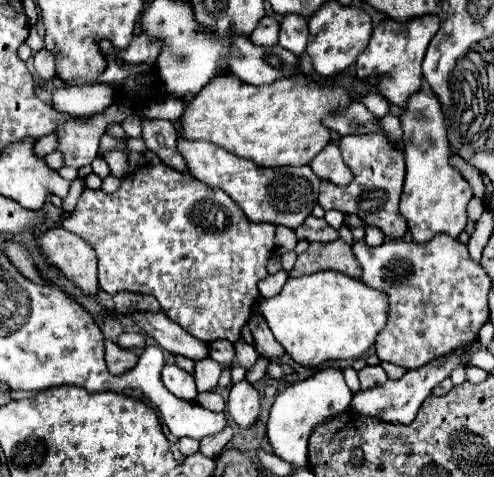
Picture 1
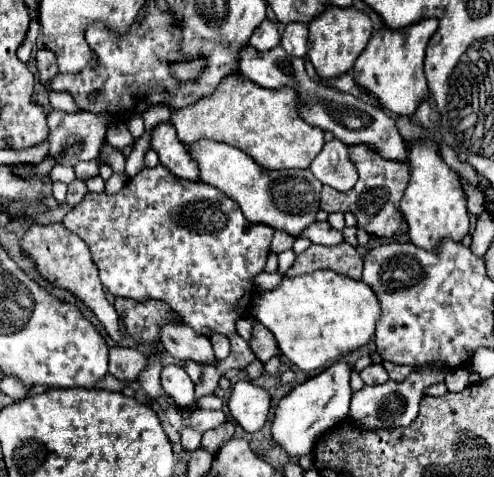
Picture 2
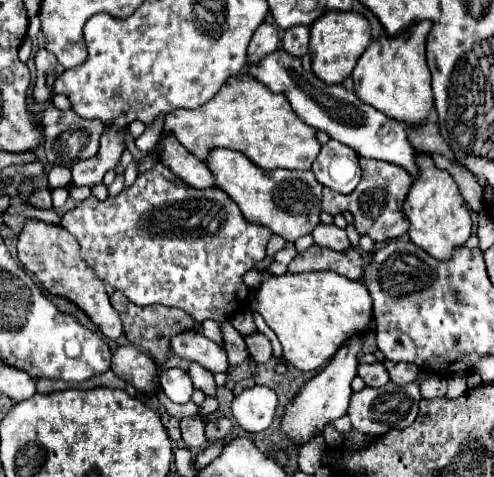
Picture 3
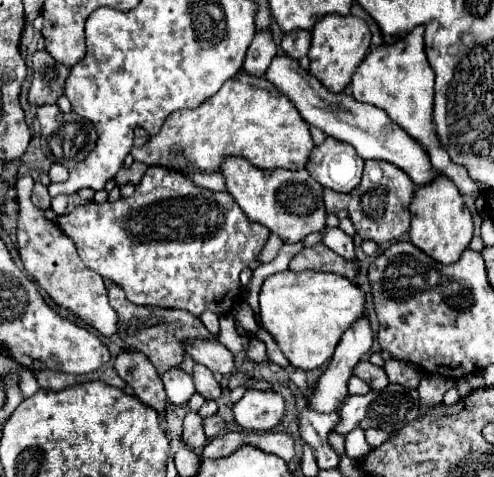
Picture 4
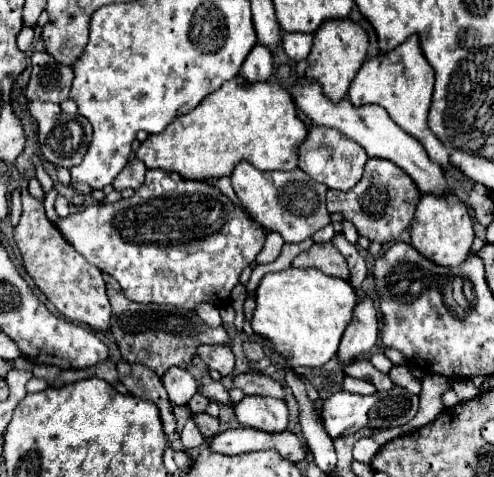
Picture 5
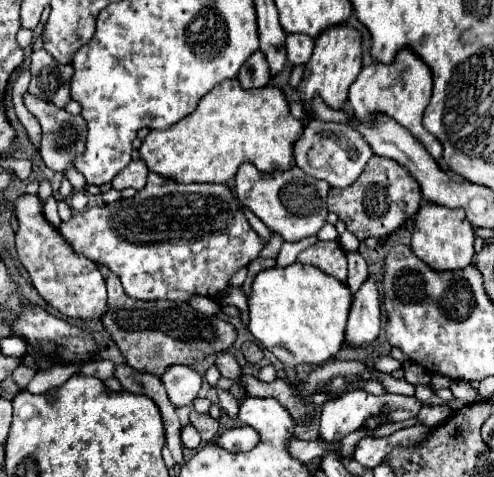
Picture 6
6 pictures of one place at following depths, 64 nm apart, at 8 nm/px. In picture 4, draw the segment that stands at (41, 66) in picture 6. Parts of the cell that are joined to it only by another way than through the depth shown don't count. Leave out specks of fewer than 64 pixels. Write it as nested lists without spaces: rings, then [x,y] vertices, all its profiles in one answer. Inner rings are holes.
[[[42,50],[32,56],[34,78],[28,90],[30,104],[52,104],[64,94],[64,82],[70,70],[64,64],[54,62],[54,58]]]

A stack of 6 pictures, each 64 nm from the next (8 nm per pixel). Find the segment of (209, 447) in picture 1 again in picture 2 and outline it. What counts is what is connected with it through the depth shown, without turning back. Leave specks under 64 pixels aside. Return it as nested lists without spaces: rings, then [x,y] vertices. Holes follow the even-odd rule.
[[[224,422],[224,424],[220,424],[218,428],[212,428],[212,430],[204,432],[204,436],[202,436],[202,446],[204,446],[204,450],[218,452],[218,448],[220,448],[224,442],[228,442],[232,436],[234,436],[234,424],[232,424],[232,422]]]

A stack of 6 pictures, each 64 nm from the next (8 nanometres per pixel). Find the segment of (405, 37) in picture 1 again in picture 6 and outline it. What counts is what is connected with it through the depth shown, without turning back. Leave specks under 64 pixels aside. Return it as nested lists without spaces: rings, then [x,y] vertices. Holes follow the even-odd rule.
[[[402,50],[398,54],[398,60],[390,66],[374,62],[374,64],[362,68],[358,78],[350,86],[348,102],[352,106],[352,116],[360,122],[368,122],[376,114],[390,116],[400,126],[404,126],[428,150],[428,154],[434,160],[438,160],[438,158],[442,158],[442,146],[422,124],[422,114],[430,102],[430,92],[432,92],[430,68],[410,50]]]

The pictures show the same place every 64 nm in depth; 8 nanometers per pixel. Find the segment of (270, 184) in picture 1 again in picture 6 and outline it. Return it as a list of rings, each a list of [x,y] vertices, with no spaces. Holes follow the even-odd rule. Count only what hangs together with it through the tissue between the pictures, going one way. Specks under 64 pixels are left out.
[[[242,164],[236,174],[236,194],[238,200],[254,212],[274,234],[282,236],[286,242],[298,242],[316,234],[322,224],[326,222],[326,196],[328,196],[328,182],[312,178],[304,174],[298,166],[282,172],[258,172],[252,164]]]

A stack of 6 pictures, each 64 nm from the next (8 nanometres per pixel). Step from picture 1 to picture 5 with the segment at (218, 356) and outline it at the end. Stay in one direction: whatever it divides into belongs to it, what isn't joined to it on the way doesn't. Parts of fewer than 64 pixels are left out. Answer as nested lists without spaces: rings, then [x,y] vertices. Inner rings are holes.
[[[198,304],[198,306],[196,306],[196,314],[198,314],[208,326],[220,326],[220,324],[222,324],[218,308],[212,306],[212,304]]]

